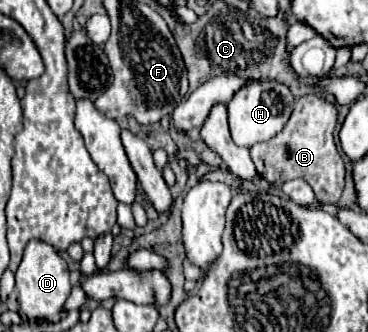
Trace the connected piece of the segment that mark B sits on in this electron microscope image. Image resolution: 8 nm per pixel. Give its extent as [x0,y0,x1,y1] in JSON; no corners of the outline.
[251,94,345,204]

